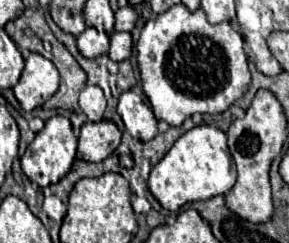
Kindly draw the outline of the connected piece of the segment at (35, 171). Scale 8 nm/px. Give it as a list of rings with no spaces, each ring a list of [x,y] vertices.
[[[52,116],[44,128],[36,134],[34,142],[26,148],[24,156],[22,156],[22,170],[24,174],[36,182],[40,188],[44,186],[50,186],[50,184],[56,184],[62,176],[68,174],[72,162],[74,162],[74,156],[76,156],[76,136],[72,132],[72,124],[68,118],[64,116]]]

